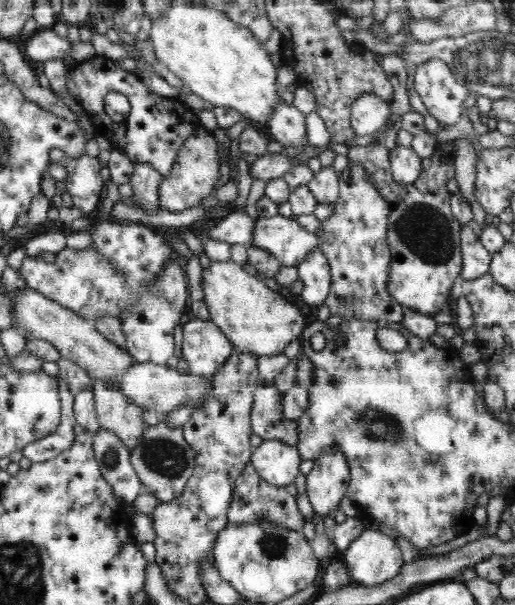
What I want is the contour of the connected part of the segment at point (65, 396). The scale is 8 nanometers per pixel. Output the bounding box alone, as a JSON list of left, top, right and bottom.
[22,379,77,463]

